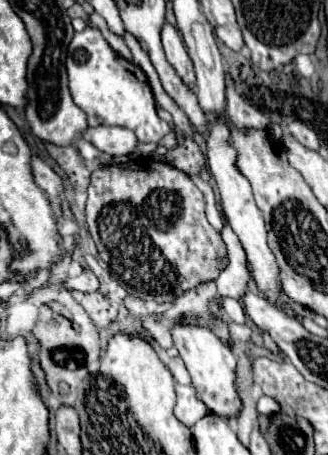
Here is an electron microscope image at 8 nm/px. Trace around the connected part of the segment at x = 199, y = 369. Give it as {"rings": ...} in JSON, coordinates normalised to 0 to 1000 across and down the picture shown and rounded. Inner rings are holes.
{"rings":[[[540,712],[521,721],[527,756],[546,769],[546,782],[558,787],[588,848],[601,857],[601,875],[625,884],[625,892],[668,914],[723,914],[723,901],[735,901],[735,879],[723,875],[716,853],[716,800],[723,787],[710,787],[710,774],[686,752],[674,752],[631,716],[588,716],[588,712]]]}

